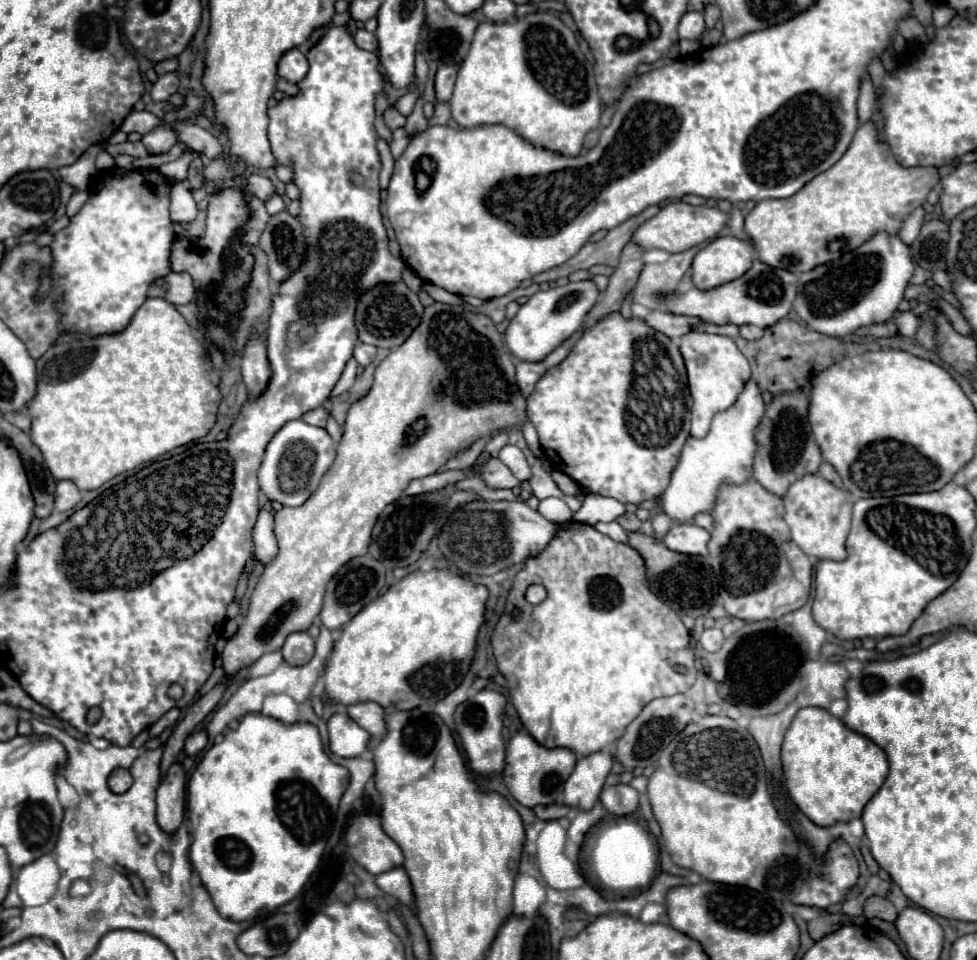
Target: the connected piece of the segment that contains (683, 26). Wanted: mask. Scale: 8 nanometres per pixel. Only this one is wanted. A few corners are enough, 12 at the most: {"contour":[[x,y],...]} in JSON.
{"contour":[[685,13],[679,39],[699,39],[705,31],[701,13]]}

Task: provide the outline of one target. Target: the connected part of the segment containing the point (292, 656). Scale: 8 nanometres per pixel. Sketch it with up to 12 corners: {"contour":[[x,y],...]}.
{"contour":[[291,633],[281,655],[289,665],[313,657],[315,641],[309,633]]}

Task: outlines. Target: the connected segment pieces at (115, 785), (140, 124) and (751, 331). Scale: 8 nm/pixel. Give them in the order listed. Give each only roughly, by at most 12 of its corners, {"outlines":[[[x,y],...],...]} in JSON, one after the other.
{"outlines":[[[119,767],[109,775],[109,789],[125,793],[133,785],[129,769]],[[131,111],[121,129],[125,133],[153,131],[161,119],[149,111]],[[741,325],[743,339],[761,339],[763,329],[753,325]]]}

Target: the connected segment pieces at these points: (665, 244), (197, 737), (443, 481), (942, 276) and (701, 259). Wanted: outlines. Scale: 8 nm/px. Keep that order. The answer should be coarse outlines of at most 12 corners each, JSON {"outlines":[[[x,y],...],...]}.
{"outlines":[[[665,205],[633,241],[687,251],[719,235],[729,215],[709,205]],[[195,731],[185,741],[185,753],[195,755],[207,745],[207,731]],[[441,471],[415,479],[405,495],[443,491],[465,479],[465,471]],[[943,269],[931,271],[933,279],[945,291],[951,289],[951,279]],[[717,237],[697,251],[693,287],[739,279],[753,261],[751,241]]]}

